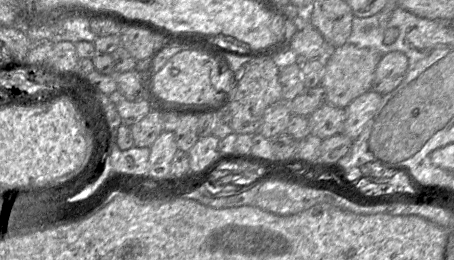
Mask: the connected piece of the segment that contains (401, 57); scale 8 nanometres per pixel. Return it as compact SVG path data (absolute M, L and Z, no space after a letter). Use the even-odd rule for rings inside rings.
M399 51L388 52L381 56L376 67L371 90L385 95L399 86L408 69L407 56Z

